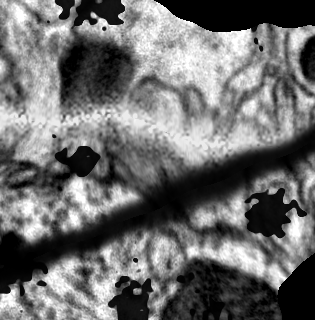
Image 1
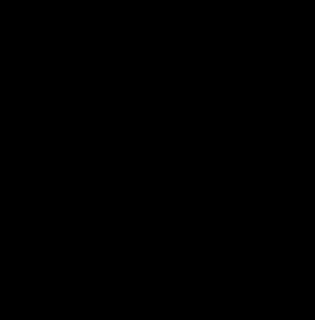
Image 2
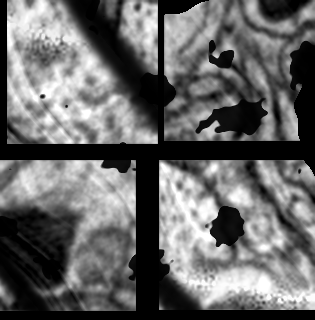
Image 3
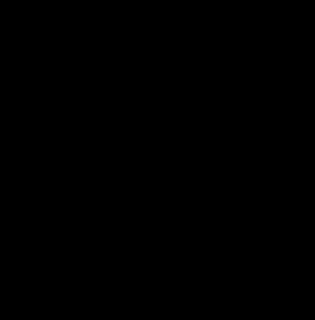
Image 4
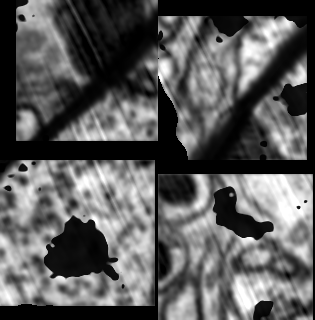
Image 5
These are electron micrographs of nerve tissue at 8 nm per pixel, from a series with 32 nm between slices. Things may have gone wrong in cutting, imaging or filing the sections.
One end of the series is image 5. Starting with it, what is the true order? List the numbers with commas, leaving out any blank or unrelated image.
5, 3, 1

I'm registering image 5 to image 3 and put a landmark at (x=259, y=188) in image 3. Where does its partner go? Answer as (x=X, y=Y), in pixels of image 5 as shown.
(x=199, y=37)

